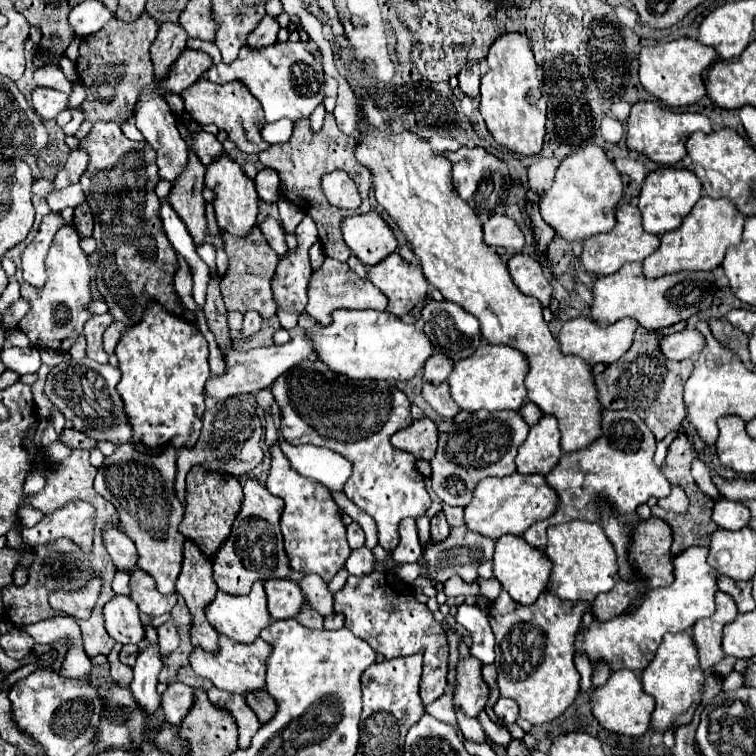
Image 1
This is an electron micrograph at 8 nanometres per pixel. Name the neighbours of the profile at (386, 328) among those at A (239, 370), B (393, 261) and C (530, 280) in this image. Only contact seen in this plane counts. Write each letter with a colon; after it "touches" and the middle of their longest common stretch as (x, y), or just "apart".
A: touches (311, 343)
B: touches (392, 314)
C: apart

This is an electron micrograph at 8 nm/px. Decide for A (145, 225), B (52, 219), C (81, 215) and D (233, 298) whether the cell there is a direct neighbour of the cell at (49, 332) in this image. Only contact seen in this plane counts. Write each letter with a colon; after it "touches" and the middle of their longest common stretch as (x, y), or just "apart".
A: touches (91, 265)
B: touches (44, 263)
C: touches (77, 231)
D: apart

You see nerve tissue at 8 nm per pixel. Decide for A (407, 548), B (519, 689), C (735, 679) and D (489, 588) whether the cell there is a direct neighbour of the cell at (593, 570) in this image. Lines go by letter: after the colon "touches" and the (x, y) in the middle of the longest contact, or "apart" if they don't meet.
A: apart
B: touches (566, 599)
C: apart
D: apart

